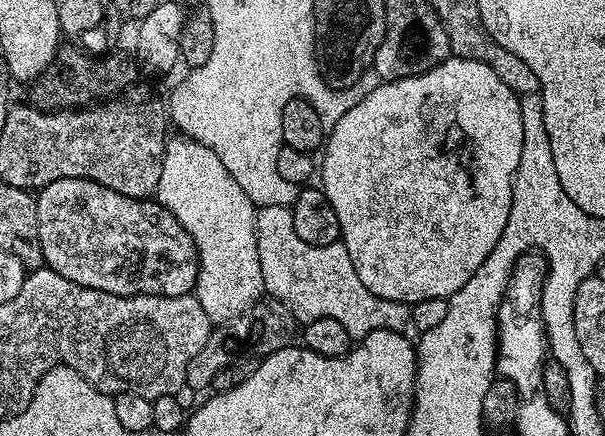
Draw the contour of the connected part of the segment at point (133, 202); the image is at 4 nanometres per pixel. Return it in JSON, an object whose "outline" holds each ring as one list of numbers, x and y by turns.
{"outline":[[64,177,37,192,43,264,76,285,113,295,191,294,198,285,193,237,153,198,133,199,96,181]]}

